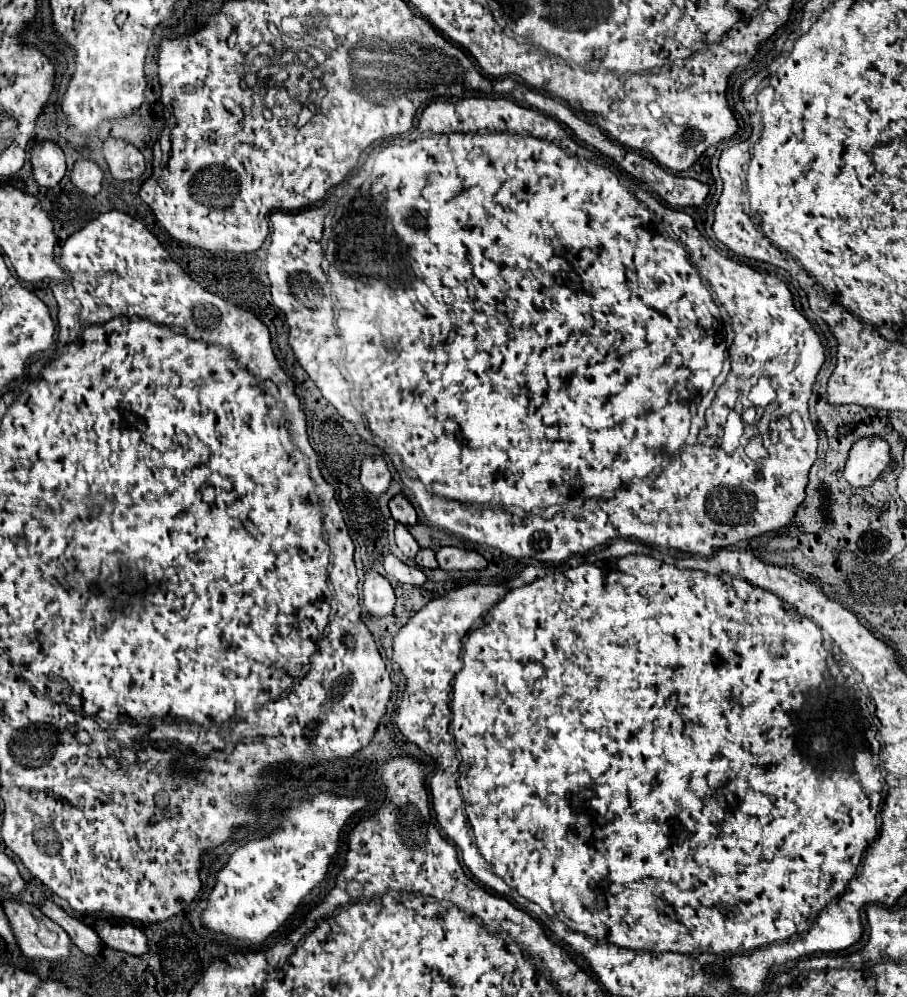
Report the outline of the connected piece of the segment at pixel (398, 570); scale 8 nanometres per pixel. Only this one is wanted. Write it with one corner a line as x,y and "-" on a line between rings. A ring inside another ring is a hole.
388,554
384,558
384,570
388,572
388,576
392,576
394,580
402,582
402,584
412,584
412,586
420,586
426,582
426,576
420,568
410,568
406,564
402,564
396,556

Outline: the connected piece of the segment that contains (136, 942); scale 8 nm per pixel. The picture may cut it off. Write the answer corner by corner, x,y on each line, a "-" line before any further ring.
100,920
96,924
96,932
102,938
102,942
114,950
132,954
132,956
144,956
150,952
146,934
128,922
116,922
116,920

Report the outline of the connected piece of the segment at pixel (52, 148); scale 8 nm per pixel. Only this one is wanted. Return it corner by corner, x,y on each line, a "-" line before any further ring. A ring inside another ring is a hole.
40,142
32,148
32,170
40,188
56,188
64,178
64,152
54,142

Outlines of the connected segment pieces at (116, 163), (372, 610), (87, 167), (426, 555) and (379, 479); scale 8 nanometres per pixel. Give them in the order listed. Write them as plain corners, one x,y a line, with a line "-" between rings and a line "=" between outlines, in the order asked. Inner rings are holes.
108,138
104,142
104,158
108,162
112,176
120,182
140,178
144,174
144,156
140,154
138,148
124,140
=
374,570
366,572
364,582
364,608
374,618
384,618
392,614
394,608
394,590
390,582
=
78,160
72,170
72,184
90,196
96,196
102,188
102,170
90,160
=
422,548
422,550
420,550
420,554
416,556
416,564
418,564
420,568
430,568
430,570
436,570
436,568
438,568
438,562
436,562
434,552
428,550
428,548
=
370,456
362,462
362,472
360,472
360,482
362,488
374,496
380,496
388,490
392,480
392,474
380,456

